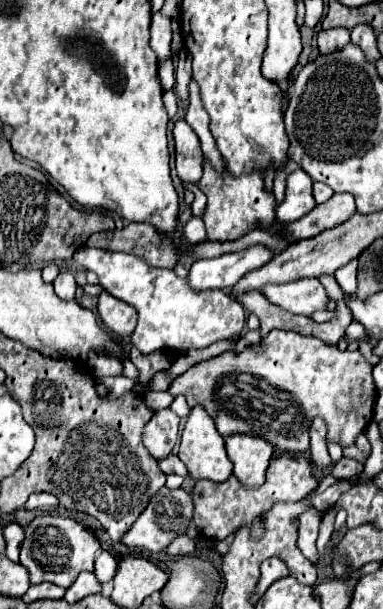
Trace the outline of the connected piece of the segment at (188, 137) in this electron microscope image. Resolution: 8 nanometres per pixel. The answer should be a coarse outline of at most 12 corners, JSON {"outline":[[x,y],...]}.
{"outline":[[184,119],[174,135],[178,177],[198,183],[204,159],[198,135]]}

